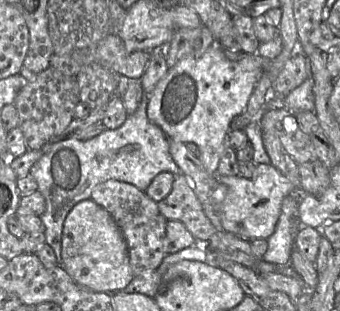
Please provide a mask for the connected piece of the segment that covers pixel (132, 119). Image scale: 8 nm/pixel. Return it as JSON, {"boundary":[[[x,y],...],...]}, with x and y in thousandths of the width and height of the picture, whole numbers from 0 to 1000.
{"boundary":[[[421,289],[418,322],[403,354],[376,373],[362,402],[338,418],[312,415],[294,434],[262,450],[232,450],[218,441],[141,463],[121,476],[126,502],[91,537],[88,559],[106,579],[112,614],[126,627],[135,672],[118,695],[129,720],[135,781],[156,801],[168,846],[182,859],[179,768],[185,720],[209,672],[235,646],[265,640],[274,608],[315,579],[347,579],[394,595],[426,617],[447,579],[476,553],[506,556],[512,566],[529,559],[529,540],[512,521],[497,482],[497,444],[476,415],[447,395],[432,376],[432,338],[438,302]]]}

